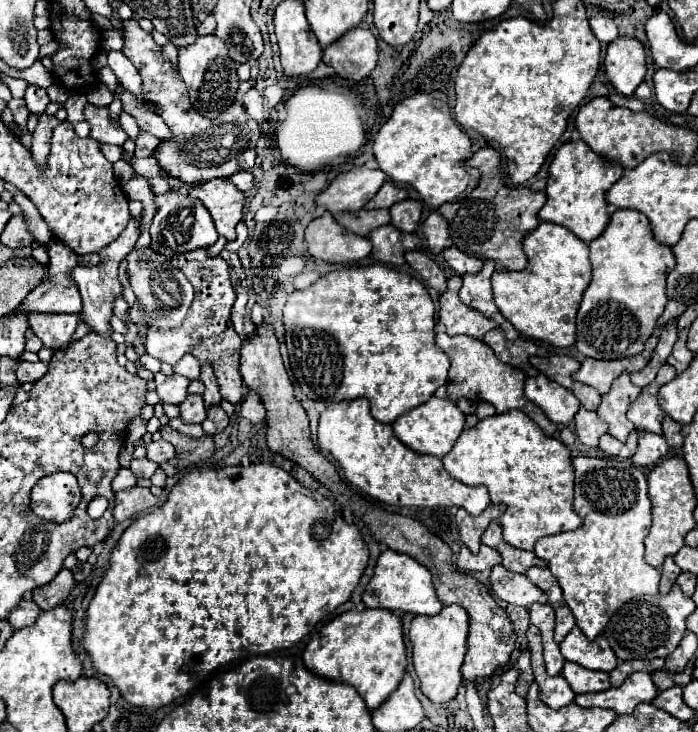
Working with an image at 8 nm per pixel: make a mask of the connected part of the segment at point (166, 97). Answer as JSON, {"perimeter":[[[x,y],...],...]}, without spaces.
{"perimeter":[[[122,21],[122,25],[124,25],[122,53],[136,65],[136,69],[144,79],[144,99],[154,101],[154,105],[160,109],[160,117],[174,133],[172,139],[162,141],[162,145],[156,147],[154,155],[160,167],[188,185],[204,183],[216,177],[230,177],[236,171],[246,171],[254,167],[256,159],[254,147],[260,137],[260,131],[258,123],[246,113],[246,109],[240,103],[236,103],[232,109],[226,109],[218,119],[206,119],[198,115],[190,107],[186,85],[180,81],[176,67],[172,67],[162,57],[160,45],[152,39],[152,35],[146,33],[138,25],[138,21]]]}

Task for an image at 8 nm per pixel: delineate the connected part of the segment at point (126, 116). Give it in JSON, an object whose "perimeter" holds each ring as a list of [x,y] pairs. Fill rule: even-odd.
{"perimeter":[[[122,109],[122,113],[120,113],[120,125],[122,125],[122,129],[130,135],[130,139],[136,139],[136,137],[138,137],[140,131],[136,131],[136,129],[140,129],[140,127],[138,127],[136,119],[134,119],[128,111],[124,111],[124,109]]]}

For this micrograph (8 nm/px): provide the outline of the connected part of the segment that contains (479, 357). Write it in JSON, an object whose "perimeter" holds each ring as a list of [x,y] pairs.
{"perimeter":[[[436,333],[436,345],[440,345],[440,349],[450,357],[450,373],[448,373],[448,395],[452,401],[466,397],[466,399],[474,399],[474,401],[488,401],[496,407],[498,413],[506,413],[510,409],[518,409],[522,413],[526,413],[548,437],[552,437],[558,429],[556,423],[548,421],[546,413],[536,407],[532,401],[528,403],[526,395],[524,395],[524,381],[526,375],[520,369],[514,369],[506,363],[502,363],[488,345],[484,345],[480,339],[472,339],[466,335],[458,335],[458,337],[450,337],[446,333]]]}

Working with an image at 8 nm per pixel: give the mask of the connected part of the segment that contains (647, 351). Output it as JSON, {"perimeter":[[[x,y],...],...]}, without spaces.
{"perimeter":[[[650,337],[644,345],[644,351],[638,353],[636,357],[626,357],[626,359],[616,359],[616,361],[584,359],[582,367],[572,377],[574,377],[574,381],[580,381],[580,383],[586,383],[586,385],[594,387],[598,393],[608,393],[612,381],[620,373],[624,373],[624,371],[632,373],[632,371],[640,371],[640,369],[646,367],[656,343],[658,343],[658,339]]]}

